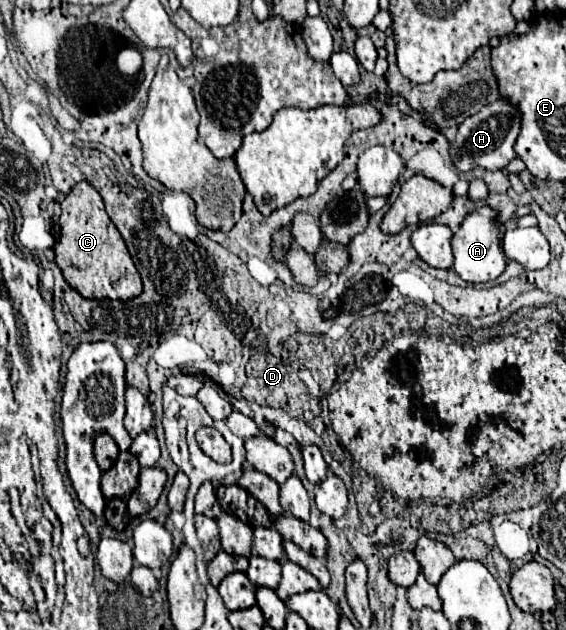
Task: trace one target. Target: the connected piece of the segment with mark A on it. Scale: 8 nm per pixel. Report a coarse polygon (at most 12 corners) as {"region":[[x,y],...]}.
{"region":[[467,213],[451,241],[453,269],[469,283],[507,267],[499,213]]}

